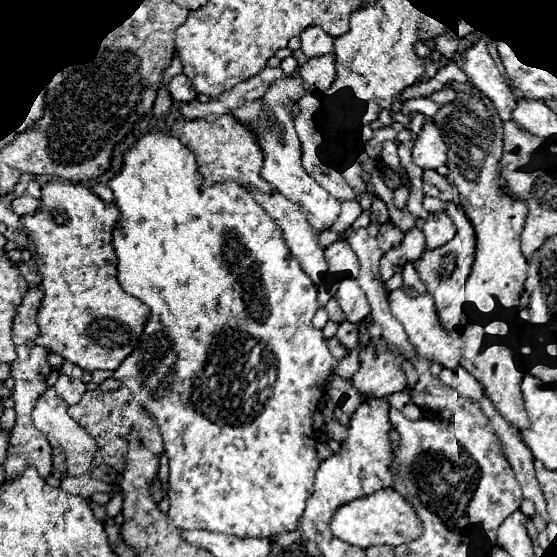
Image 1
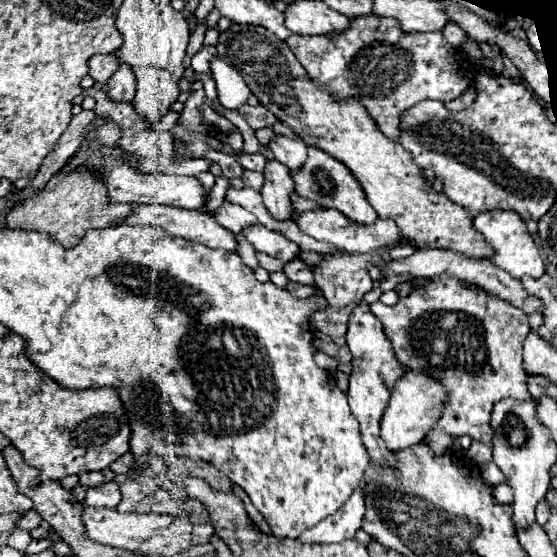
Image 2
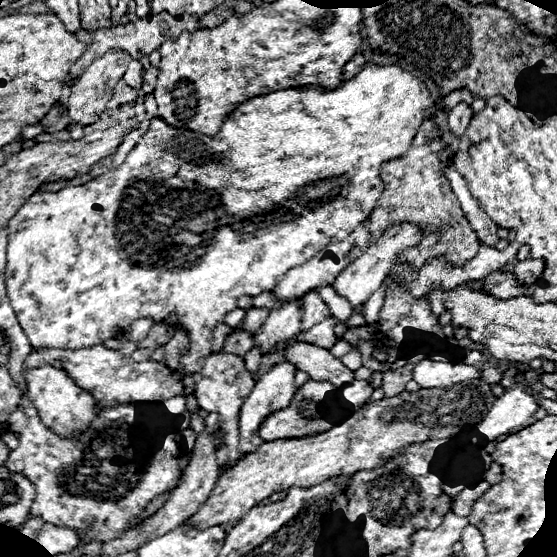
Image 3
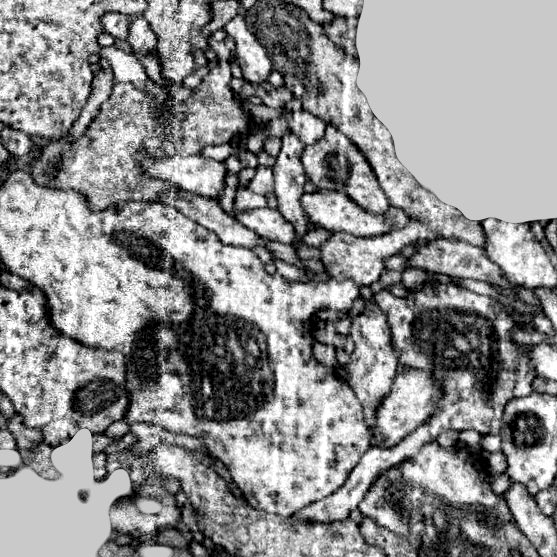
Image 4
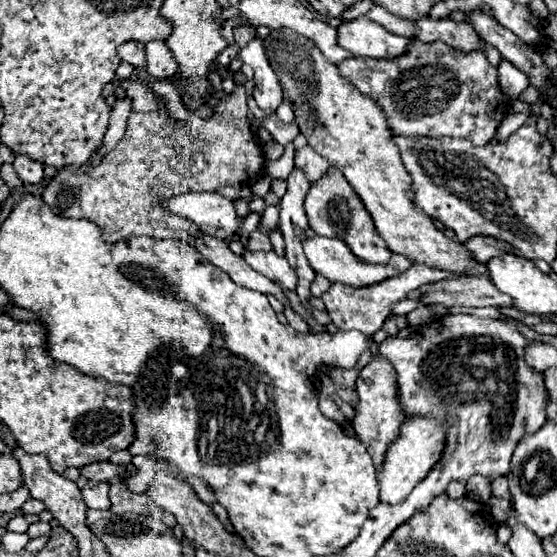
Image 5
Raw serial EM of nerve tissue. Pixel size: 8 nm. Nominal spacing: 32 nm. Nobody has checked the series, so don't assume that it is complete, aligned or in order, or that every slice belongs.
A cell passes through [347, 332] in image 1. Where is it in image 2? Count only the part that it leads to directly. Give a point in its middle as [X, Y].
[297, 271]

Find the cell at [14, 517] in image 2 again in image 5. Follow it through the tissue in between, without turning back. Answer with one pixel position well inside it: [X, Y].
[11, 502]

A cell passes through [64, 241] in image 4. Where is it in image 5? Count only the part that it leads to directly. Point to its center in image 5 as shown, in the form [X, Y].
[236, 394]

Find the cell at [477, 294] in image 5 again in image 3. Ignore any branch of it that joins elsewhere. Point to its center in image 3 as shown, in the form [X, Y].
[202, 471]

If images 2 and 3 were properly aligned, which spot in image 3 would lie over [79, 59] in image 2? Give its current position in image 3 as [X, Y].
[547, 253]

